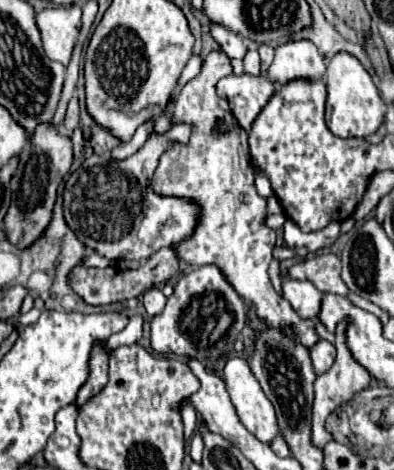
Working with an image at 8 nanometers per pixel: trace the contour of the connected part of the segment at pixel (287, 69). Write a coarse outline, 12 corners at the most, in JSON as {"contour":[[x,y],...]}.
{"contour":[[308,42],[276,48],[268,80],[284,86],[292,78],[322,80],[318,48]]}

